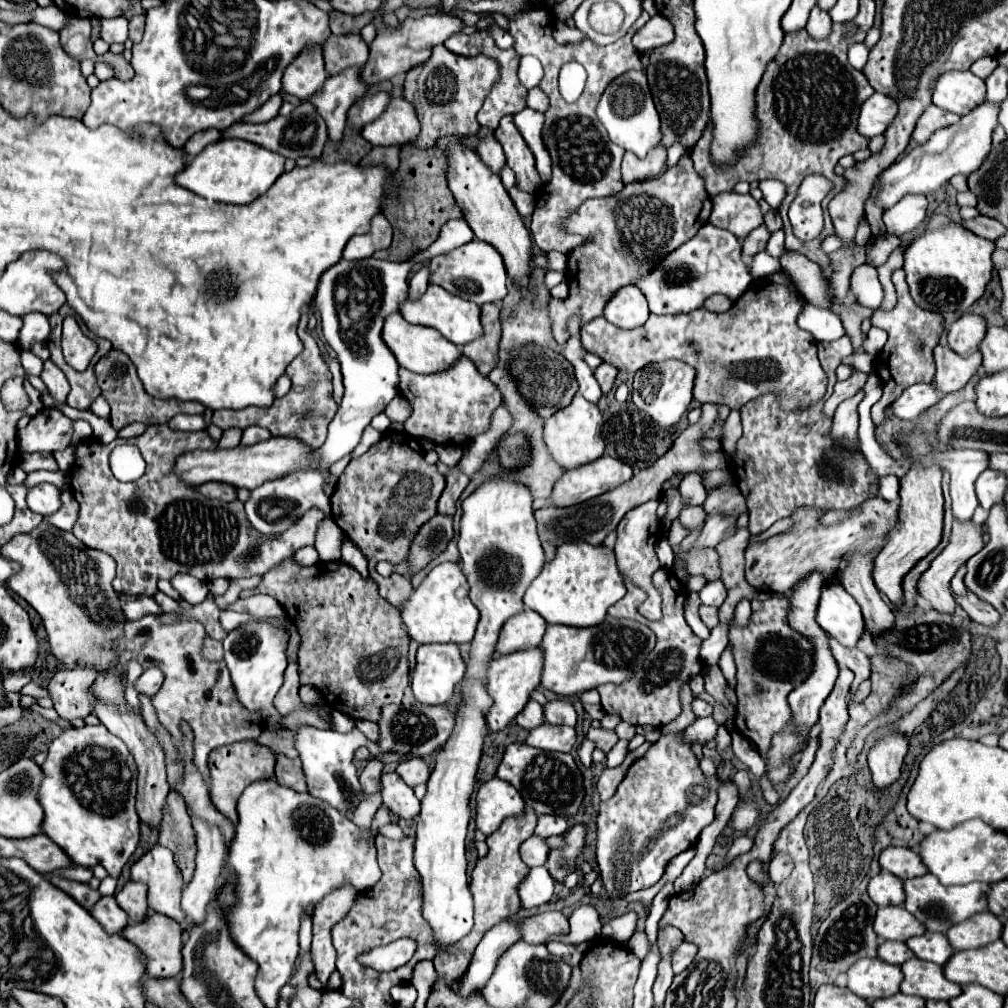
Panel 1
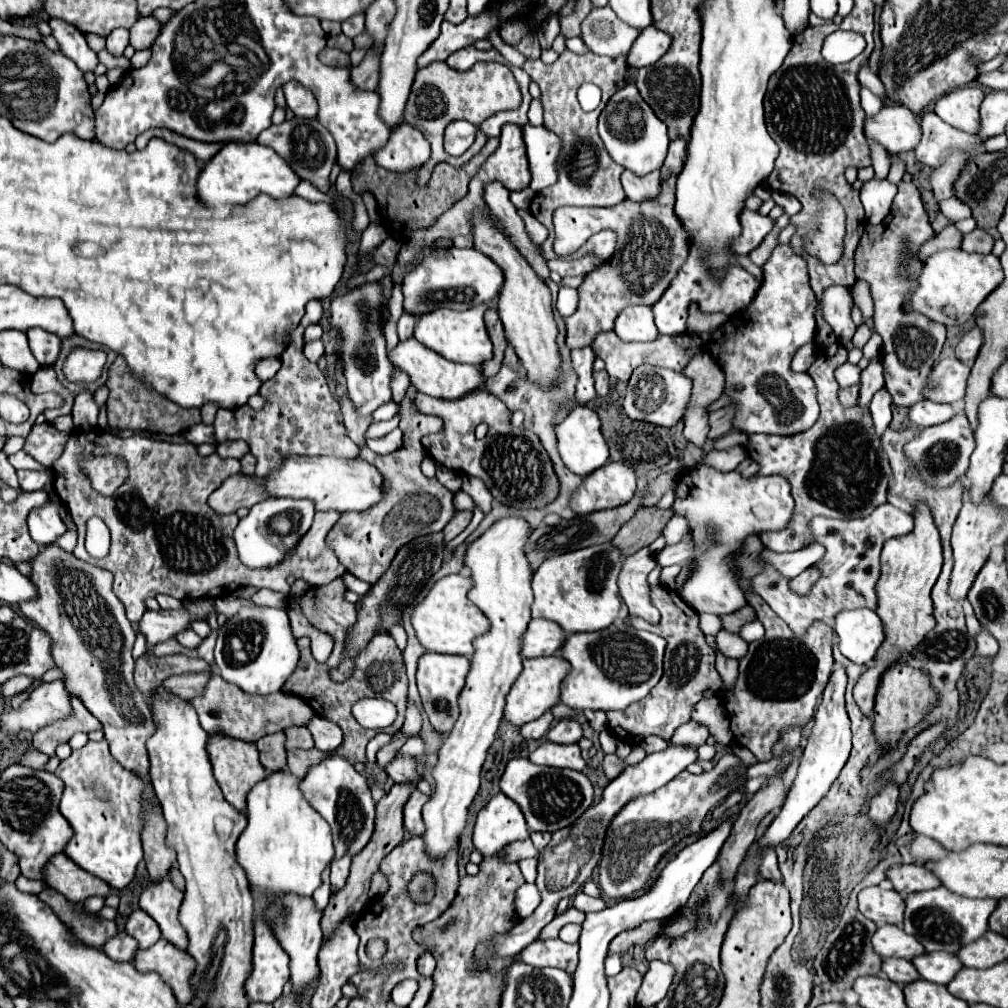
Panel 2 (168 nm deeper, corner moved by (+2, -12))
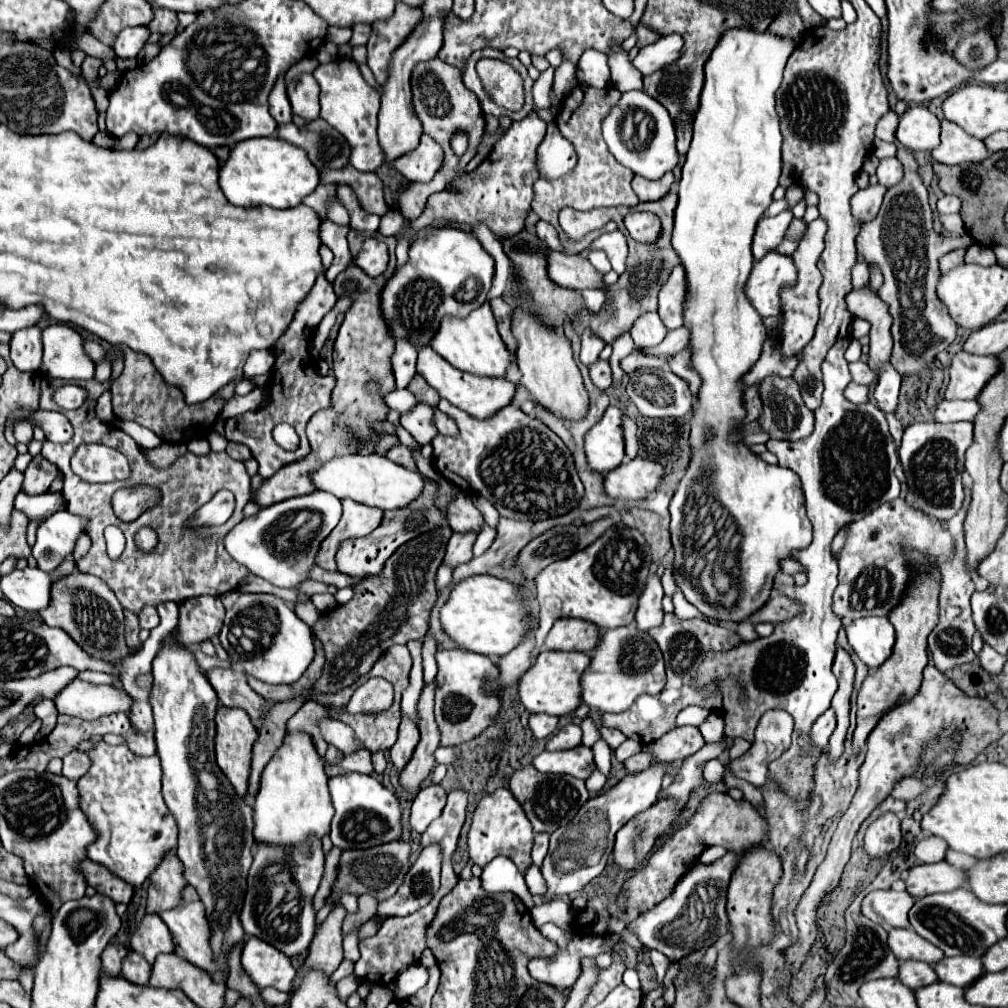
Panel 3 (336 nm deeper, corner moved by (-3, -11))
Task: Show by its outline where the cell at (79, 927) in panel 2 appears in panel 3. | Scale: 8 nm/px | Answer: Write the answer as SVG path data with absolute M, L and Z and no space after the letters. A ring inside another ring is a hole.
M109 944L101 956L103 960L103 972L107 976L121 976L121 960L123 956L127 956L127 950L123 946L115 946Z

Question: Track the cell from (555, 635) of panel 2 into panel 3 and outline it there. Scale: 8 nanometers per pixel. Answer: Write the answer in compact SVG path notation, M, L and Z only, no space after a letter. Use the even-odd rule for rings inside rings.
M557 620L545 638L547 650L577 650L593 652L601 630L585 620Z

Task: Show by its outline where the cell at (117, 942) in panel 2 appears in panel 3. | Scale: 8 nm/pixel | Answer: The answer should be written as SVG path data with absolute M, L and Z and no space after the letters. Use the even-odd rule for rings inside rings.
M129 950L129 956L123 960L121 976L125 980L129 980L131 984L147 986L149 984L149 976L151 976L151 966L149 966L149 962L141 954Z

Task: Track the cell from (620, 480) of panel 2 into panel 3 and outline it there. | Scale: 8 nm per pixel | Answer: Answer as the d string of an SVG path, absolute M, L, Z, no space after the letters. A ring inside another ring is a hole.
M635 458L605 476L605 490L617 500L641 500L657 490L665 476L659 462L647 458Z

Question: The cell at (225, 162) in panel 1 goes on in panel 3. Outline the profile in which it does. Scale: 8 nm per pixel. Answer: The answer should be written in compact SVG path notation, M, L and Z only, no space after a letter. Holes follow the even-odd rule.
M251 138L231 150L229 160L219 172L219 186L235 206L267 204L273 208L293 208L319 186L319 170L307 160L307 154L293 144L279 138Z

